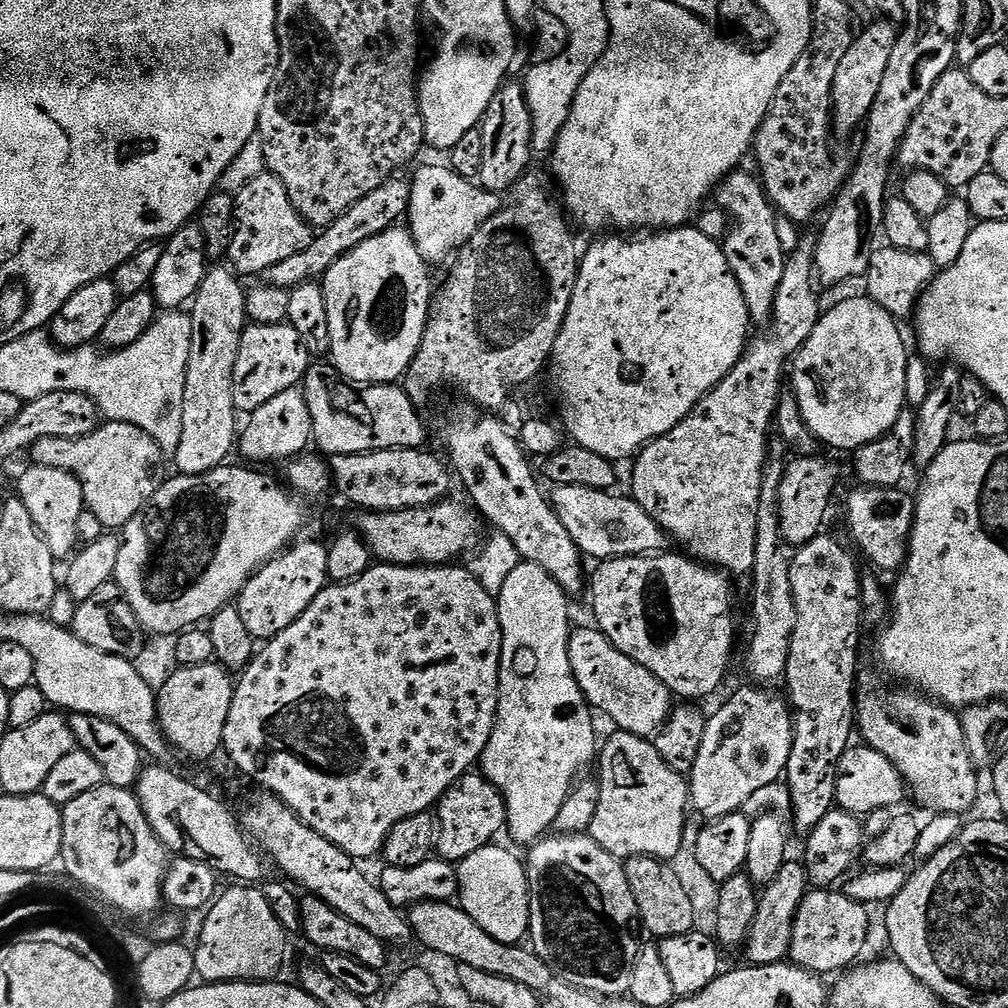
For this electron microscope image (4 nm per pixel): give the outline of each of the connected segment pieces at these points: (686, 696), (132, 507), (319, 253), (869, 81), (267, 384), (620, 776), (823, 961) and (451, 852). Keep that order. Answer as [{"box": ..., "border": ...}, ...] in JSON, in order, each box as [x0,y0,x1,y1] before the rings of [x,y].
[{"box":[590,550,736,702],"border":[[[672,550],[651,556],[619,556],[613,560],[601,560],[595,567],[596,573],[590,576],[595,627],[606,634],[626,658],[634,658],[638,666],[646,666],[646,670],[657,676],[673,697],[684,702],[704,702],[707,696],[714,695],[728,676],[732,647],[736,644],[733,581],[721,569],[701,564],[684,554],[675,556]]]},{"box":[74,422,165,529],"border":[[[122,422],[101,423],[80,447],[84,448],[76,452],[74,471],[82,482],[87,511],[93,512],[105,529],[123,529],[159,490],[165,475],[163,450],[156,445],[154,438],[150,438],[150,434],[138,426]]]},{"box":[262,175,412,290],"border":[[[407,175],[391,176],[389,180],[382,182],[382,186],[378,186],[378,190],[370,190],[366,198],[358,198],[358,202],[354,202],[354,206],[350,206],[350,210],[346,210],[346,214],[342,214],[332,225],[313,235],[312,244],[306,246],[306,250],[285,258],[283,262],[278,262],[278,266],[270,266],[270,270],[262,273],[263,283],[291,290],[302,284],[319,281],[330,270],[330,266],[334,266],[338,258],[354,250],[354,246],[362,246],[362,242],[397,227],[407,217],[411,186],[412,181]]]},{"box":[832,18,898,137],"border":[[[876,18],[869,28],[855,33],[852,44],[842,54],[842,62],[838,62],[832,87],[832,126],[837,137],[844,136],[861,127],[867,121],[870,110],[874,106],[874,98],[878,98],[878,86],[882,86],[882,77],[886,74],[886,66],[890,66],[890,54],[896,45],[898,28],[890,19]]]},{"box":[234,322,310,414],"border":[[[286,322],[274,326],[249,323],[242,334],[238,362],[234,362],[234,406],[237,413],[251,414],[282,390],[297,387],[308,373],[310,357],[298,330]]]},{"box":[587,731,690,862],"border":[[[613,731],[608,741],[603,741],[598,752],[598,768],[600,764],[600,797],[598,798],[598,811],[594,814],[594,822],[590,822],[587,835],[591,836],[606,854],[615,860],[627,862],[635,856],[649,856],[655,860],[670,862],[678,853],[690,817],[690,797],[688,794],[688,780],[685,773],[676,772],[658,754],[655,743],[643,736],[635,736],[629,732]]]},{"box":[788,890,867,974],"border":[[[812,890],[798,906],[788,956],[791,963],[813,974],[847,970],[857,963],[865,945],[867,920],[864,904],[852,900],[843,891]]]},{"box":[436,774,508,862],"border":[[[482,774],[463,776],[450,790],[446,790],[438,805],[438,835],[436,852],[439,859],[459,862],[474,850],[482,850],[493,843],[499,832],[505,831],[508,823],[506,802],[497,788]]]}]

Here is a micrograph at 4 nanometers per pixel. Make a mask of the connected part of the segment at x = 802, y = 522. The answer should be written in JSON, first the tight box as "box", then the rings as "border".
{"box":[778,455,836,546],"border":[[[797,455],[796,460],[787,461],[782,486],[778,494],[780,503],[780,522],[782,524],[782,534],[784,535],[785,545],[799,546],[810,542],[816,536],[821,535],[824,524],[824,515],[828,512],[828,507],[832,504],[832,491],[836,488],[836,468],[828,460],[823,460],[823,455],[815,456]]]}

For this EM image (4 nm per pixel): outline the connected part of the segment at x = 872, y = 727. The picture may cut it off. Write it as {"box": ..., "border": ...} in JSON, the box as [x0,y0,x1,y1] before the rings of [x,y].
{"box":[855,686,980,814],"border":[[[900,686],[897,692],[892,688],[863,692],[859,693],[856,702],[855,727],[859,739],[861,736],[867,747],[890,758],[900,771],[911,799],[913,796],[932,814],[965,814],[970,811],[976,804],[980,784],[976,781],[977,765],[968,757],[959,715],[904,686]]]}

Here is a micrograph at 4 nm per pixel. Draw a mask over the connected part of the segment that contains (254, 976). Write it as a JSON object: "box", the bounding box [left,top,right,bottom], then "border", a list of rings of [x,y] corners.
{"box":[194,884,288,983],"border":[[[246,884],[233,885],[214,900],[205,913],[198,944],[194,946],[197,977],[205,983],[270,982],[282,968],[288,933],[274,917],[263,891]]]}

